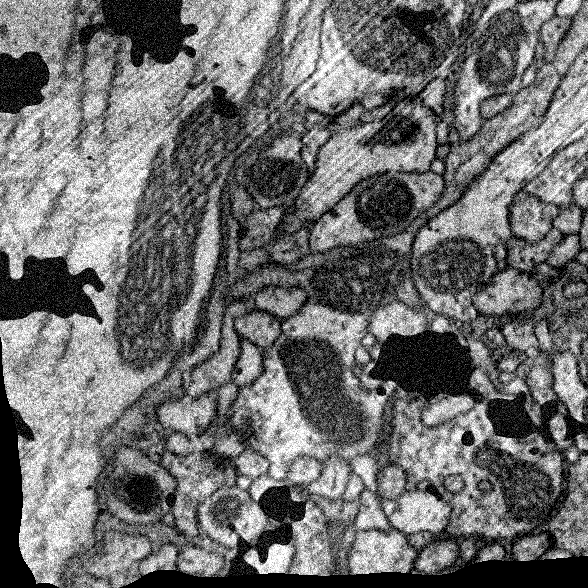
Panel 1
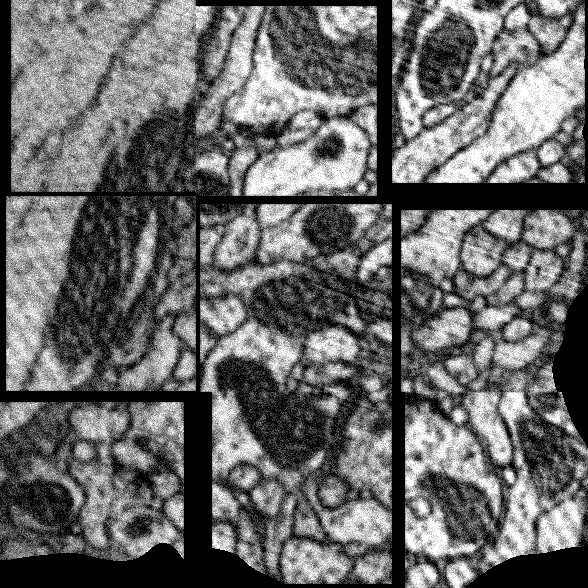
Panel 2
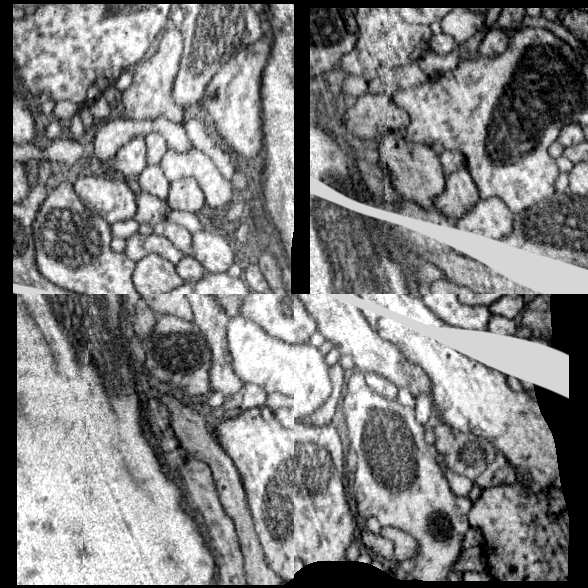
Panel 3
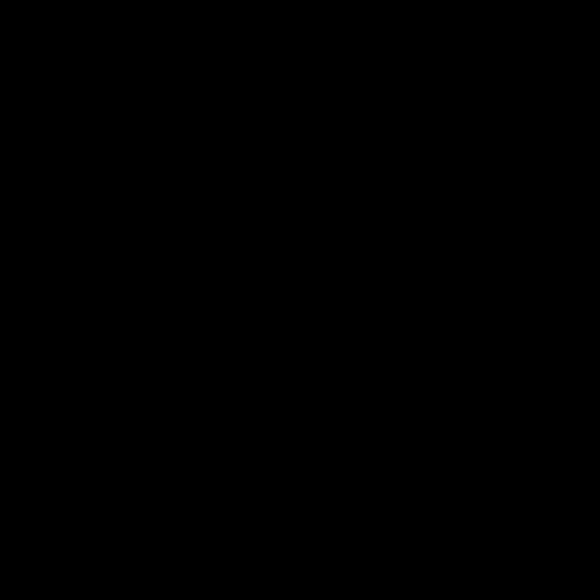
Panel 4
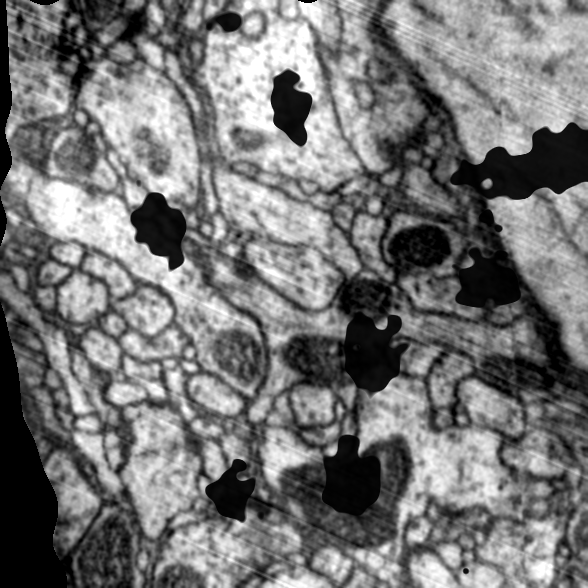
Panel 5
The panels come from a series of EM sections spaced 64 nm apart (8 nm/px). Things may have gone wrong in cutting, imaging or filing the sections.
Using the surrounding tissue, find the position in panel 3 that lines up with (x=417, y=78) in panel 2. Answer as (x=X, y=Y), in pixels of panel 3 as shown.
(x=360, y=428)

